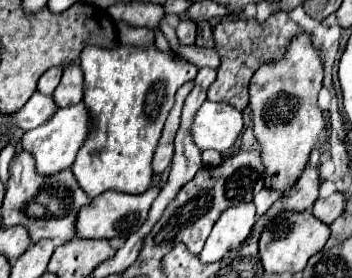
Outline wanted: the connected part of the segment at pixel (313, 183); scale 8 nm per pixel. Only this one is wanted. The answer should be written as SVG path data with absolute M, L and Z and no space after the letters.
M306 165L300 179L296 181L296 185L282 195L282 199L266 213L266 217L270 219L284 209L306 211L318 199L318 189L320 189L320 171L318 171L318 167Z

